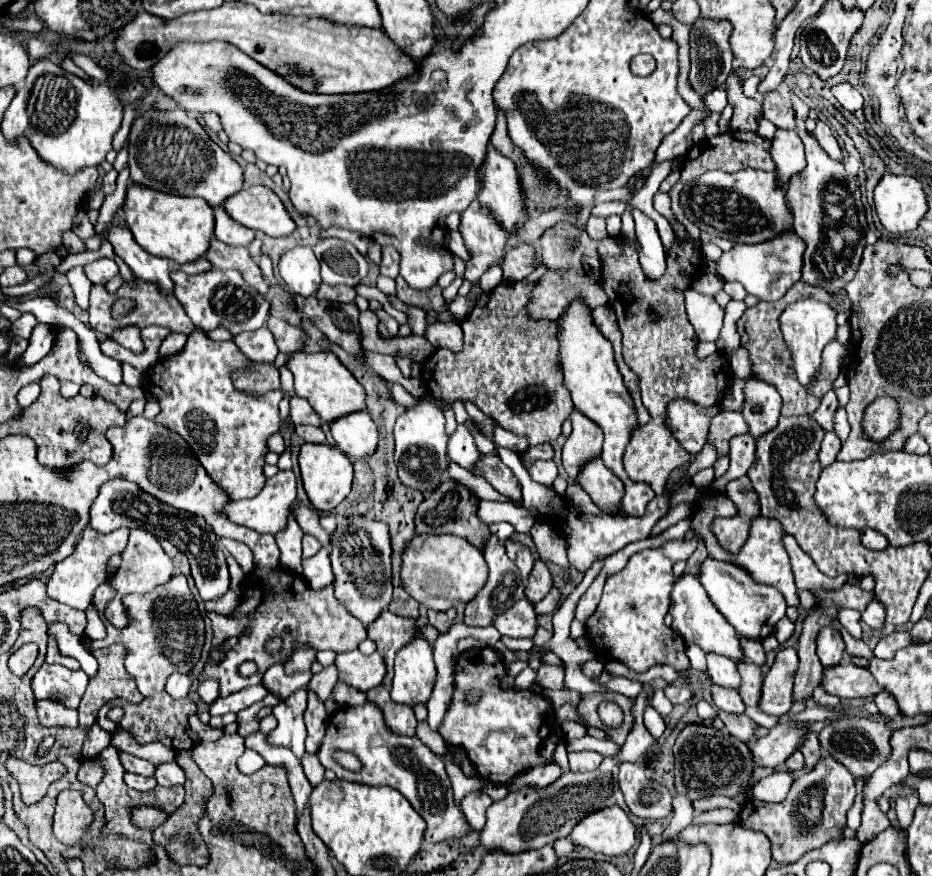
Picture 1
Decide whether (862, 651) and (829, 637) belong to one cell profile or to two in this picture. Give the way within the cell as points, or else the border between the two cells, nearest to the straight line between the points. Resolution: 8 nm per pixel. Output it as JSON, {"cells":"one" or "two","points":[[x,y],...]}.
{"cells":"two","points":[[834,626],[842,633],[845,642],[846,655]]}

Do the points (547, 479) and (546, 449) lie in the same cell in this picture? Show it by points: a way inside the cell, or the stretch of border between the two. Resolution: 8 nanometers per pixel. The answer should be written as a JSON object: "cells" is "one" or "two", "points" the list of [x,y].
{"cells":"two","points":[[525,465],[532,465],[534,464],[534,462],[537,462],[538,460],[553,461]]}

